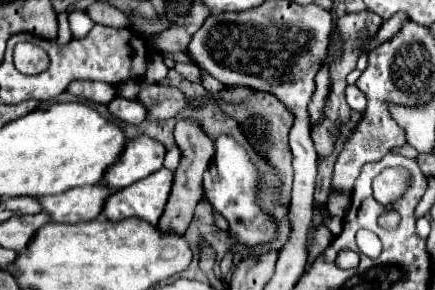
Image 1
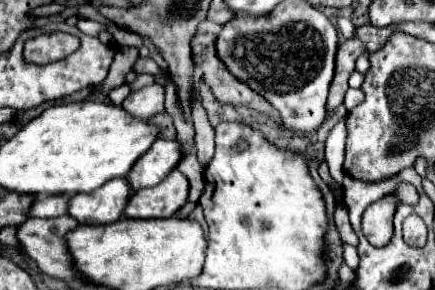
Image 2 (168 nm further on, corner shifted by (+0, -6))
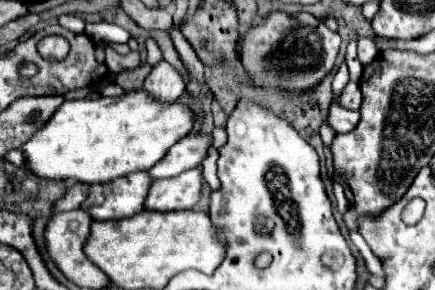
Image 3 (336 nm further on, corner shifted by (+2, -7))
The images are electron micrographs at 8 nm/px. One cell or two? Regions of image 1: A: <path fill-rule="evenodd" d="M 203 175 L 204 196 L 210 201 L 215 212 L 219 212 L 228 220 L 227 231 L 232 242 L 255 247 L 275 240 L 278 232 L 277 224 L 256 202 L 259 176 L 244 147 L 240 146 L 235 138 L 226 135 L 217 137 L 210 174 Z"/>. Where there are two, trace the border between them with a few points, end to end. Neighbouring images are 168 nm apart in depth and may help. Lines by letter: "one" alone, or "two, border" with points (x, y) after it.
A: one

